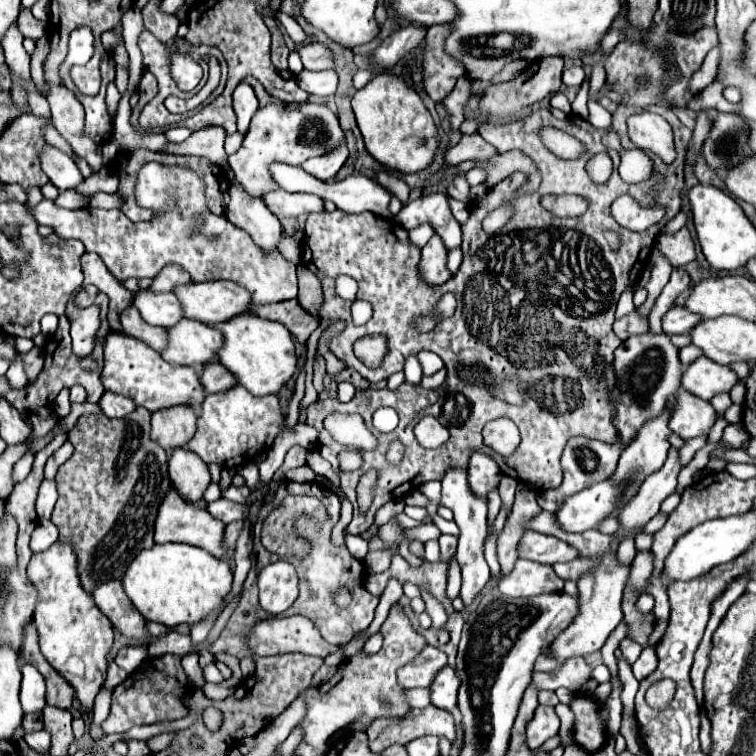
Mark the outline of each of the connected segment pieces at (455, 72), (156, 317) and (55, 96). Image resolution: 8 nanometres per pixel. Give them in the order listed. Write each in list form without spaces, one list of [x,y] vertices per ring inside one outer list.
[[[431,25],[427,31],[427,45],[423,53],[423,85],[427,95],[439,103],[455,87],[457,79],[465,75],[461,61],[445,53],[445,39],[451,33],[451,25]]]
[[[151,289],[139,291],[135,307],[149,325],[173,327],[183,319],[181,301],[173,293],[153,293]]]
[[[53,85],[47,101],[51,105],[55,129],[69,141],[81,159],[85,159],[93,169],[101,169],[101,145],[85,135],[85,111],[73,91]]]

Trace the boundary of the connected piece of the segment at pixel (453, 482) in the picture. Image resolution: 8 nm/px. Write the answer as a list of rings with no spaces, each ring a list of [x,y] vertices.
[[[449,469],[445,473],[445,477],[441,479],[443,483],[443,491],[441,491],[441,499],[439,505],[449,507],[455,513],[455,523],[459,527],[459,545],[457,545],[457,553],[455,559],[461,567],[461,577],[463,577],[463,585],[461,585],[461,601],[465,607],[471,607],[471,603],[475,601],[475,597],[483,591],[483,587],[489,581],[489,565],[483,557],[483,543],[487,537],[487,503],[485,499],[479,499],[471,493],[469,483],[467,483],[467,473],[459,471],[459,469]]]

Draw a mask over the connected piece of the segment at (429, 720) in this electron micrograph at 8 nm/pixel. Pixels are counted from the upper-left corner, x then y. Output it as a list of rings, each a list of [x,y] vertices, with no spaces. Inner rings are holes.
[[[429,705],[423,711],[409,713],[409,717],[399,719],[375,719],[371,723],[371,727],[367,729],[369,735],[369,745],[371,751],[379,753],[383,749],[387,749],[393,743],[399,745],[407,745],[409,741],[423,737],[423,735],[439,735],[439,737],[447,737],[451,743],[455,741],[455,719],[451,713]]]

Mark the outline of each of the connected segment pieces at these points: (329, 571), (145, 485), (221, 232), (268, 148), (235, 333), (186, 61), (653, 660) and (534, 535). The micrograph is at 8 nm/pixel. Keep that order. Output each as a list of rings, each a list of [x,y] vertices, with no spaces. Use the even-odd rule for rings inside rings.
[[[288,482],[278,488],[276,498],[269,504],[269,512],[279,506],[284,497],[289,494],[293,495],[311,495],[316,493],[316,497],[324,504],[327,509],[328,515],[331,515],[331,521],[325,523],[325,527],[320,527],[318,531],[313,531],[310,538],[306,538],[310,543],[313,543],[313,551],[309,553],[309,557],[305,559],[295,559],[295,557],[287,557],[297,573],[299,573],[299,597],[295,599],[295,605],[289,607],[289,615],[305,615],[309,617],[315,625],[327,627],[327,635],[331,637],[331,643],[349,643],[353,639],[353,635],[357,631],[363,631],[371,625],[373,621],[373,611],[379,603],[379,597],[371,595],[363,583],[365,583],[365,563],[357,559],[349,553],[349,549],[345,545],[337,547],[331,541],[331,529],[335,527],[340,518],[341,504],[338,497],[331,490],[324,490],[317,482],[312,483],[296,483]],[[339,587],[347,587],[351,591],[351,605],[349,607],[339,607],[333,603],[333,593]]]
[[[137,407],[123,419],[109,419],[103,413],[83,415],[69,431],[69,441],[75,451],[57,471],[59,499],[55,503],[51,521],[59,529],[59,543],[69,543],[77,555],[77,571],[83,589],[91,595],[93,589],[109,579],[121,579],[129,563],[143,551],[153,547],[153,525],[163,493],[171,489],[167,475],[167,453],[151,441],[149,425],[151,411]]]
[[[147,163],[139,173],[135,197],[141,207],[155,209],[155,219],[133,223],[123,211],[105,211],[91,207],[67,211],[57,207],[49,199],[41,199],[35,207],[31,207],[31,211],[39,225],[53,227],[59,237],[81,239],[85,249],[97,253],[119,281],[131,277],[155,277],[165,265],[175,263],[183,267],[197,283],[217,279],[235,281],[251,293],[255,305],[279,303],[297,297],[295,265],[287,261],[279,251],[265,253],[259,245],[253,243],[247,231],[237,229],[223,215],[213,215],[207,209],[205,185],[189,167]],[[167,195],[183,195],[187,203],[177,213],[165,211],[163,203]]]
[[[273,101],[255,113],[241,149],[229,155],[229,167],[235,171],[237,181],[247,189],[247,193],[265,195],[269,191],[279,189],[275,187],[275,181],[271,181],[271,175],[267,173],[267,165],[271,165],[271,161],[301,165],[309,157],[329,153],[341,141],[343,141],[343,131],[339,127],[337,115],[333,115],[325,105],[317,105],[309,101],[301,105]]]
[[[239,315],[233,321],[219,323],[217,329],[225,335],[225,347],[219,349],[219,363],[227,367],[249,393],[255,397],[279,393],[281,387],[297,371],[297,355],[291,333],[285,325],[261,319],[257,315]]]
[[[175,53],[173,61],[171,61],[171,75],[181,91],[191,91],[201,81],[203,71],[195,59]]]
[[[645,647],[639,655],[639,659],[633,663],[633,673],[637,681],[643,681],[647,675],[651,675],[657,669],[657,653],[655,647]]]
[[[527,531],[519,543],[519,557],[531,559],[537,563],[559,563],[559,561],[573,561],[579,557],[579,551],[569,543],[553,537],[543,535],[537,531]]]

